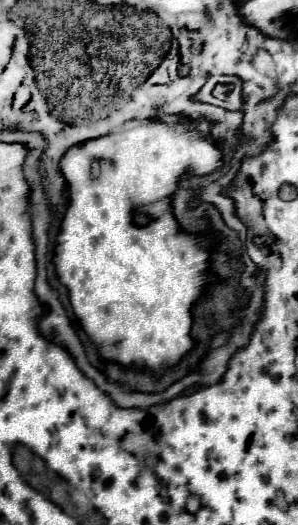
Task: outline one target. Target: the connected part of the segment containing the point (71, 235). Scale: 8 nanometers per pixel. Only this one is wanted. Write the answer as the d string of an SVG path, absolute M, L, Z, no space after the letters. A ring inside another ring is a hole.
M149 120L133 130L107 134L71 148L61 158L61 170L71 194L69 210L61 224L57 244L57 272L69 290L71 306L89 338L107 360L143 364L157 372L175 364L191 346L191 304L209 282L207 258L211 240L181 234L171 214L171 194L185 172L207 174L221 164L221 152L203 132L173 132L161 120ZM133 208L149 214L153 222L139 228L133 224Z

